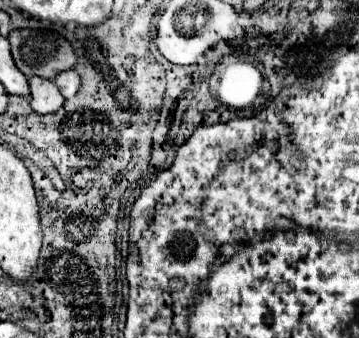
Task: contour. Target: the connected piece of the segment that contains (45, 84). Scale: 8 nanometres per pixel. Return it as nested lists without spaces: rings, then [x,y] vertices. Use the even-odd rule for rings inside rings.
[[[34,76],[28,80],[28,84],[30,84],[30,108],[34,112],[50,114],[64,104],[62,94],[58,94],[58,86],[54,86],[52,80]]]

